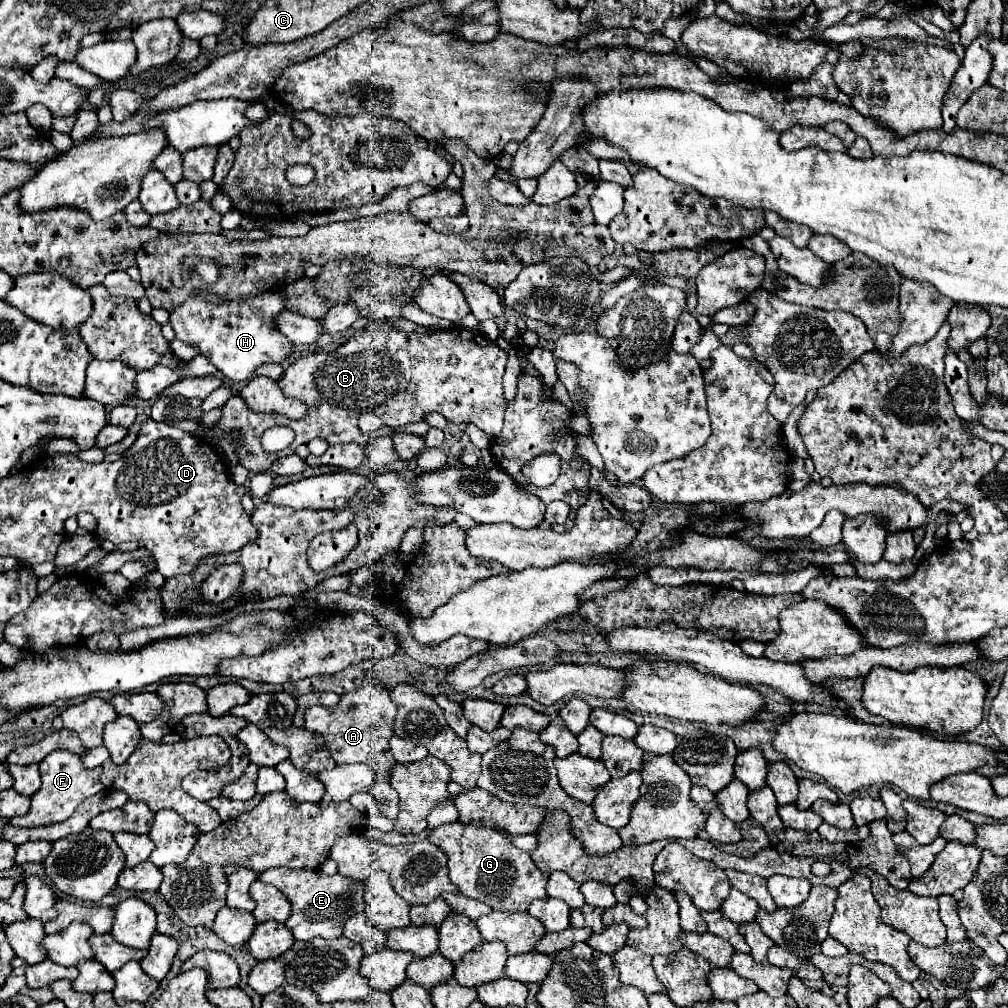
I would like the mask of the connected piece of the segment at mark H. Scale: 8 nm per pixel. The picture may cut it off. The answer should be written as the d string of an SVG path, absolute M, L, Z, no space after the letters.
M274 291L254 297L242 297L230 303L226 303L224 299L218 299L218 303L210 303L210 295L202 299L202 295L192 293L182 307L170 313L170 323L176 339L202 351L202 355L208 357L224 377L240 383L252 379L260 365L282 363L290 355L294 345L272 327L272 321L282 309L282 295Z

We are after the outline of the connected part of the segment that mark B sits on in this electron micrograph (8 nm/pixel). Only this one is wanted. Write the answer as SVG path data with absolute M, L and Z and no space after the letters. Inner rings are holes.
M372 321L364 331L352 335L344 345L340 345L332 353L312 353L308 357L298 357L282 375L280 389L284 395L290 395L294 399L300 399L310 405L310 415L300 421L290 421L282 415L258 415L244 409L242 397L230 397L226 405L222 407L222 417L212 429L212 439L224 439L232 431L240 431L242 437L236 441L236 453L240 459L240 465L244 465L248 471L268 471L274 463L274 453L266 453L260 445L260 437L266 429L274 425L286 425L294 429L296 439L292 445L288 445L284 451L278 453L278 457L294 453L294 449L302 443L312 441L314 437L326 439L330 445L338 443L358 443L364 445L366 435L358 427L358 417L364 411L374 411L378 417L384 419L384 431L388 427L404 427L408 423L422 421L428 413L440 413L450 423L474 423L484 433L498 437L502 431L502 419L504 419L504 405L506 399L502 395L502 377L506 369L506 351L500 349L494 341L486 339L480 331L472 333L466 329L452 329L452 331L438 331L432 335L422 333L406 333L398 331L396 327L388 325L388 321ZM450 355L458 359L458 365L450 365Z

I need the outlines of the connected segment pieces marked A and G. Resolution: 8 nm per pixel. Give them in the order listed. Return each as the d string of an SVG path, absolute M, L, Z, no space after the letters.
M366 683L356 691L344 693L334 707L306 709L306 729L324 737L324 743L336 763L368 763L372 767L372 771L376 773L372 795L388 819L394 819L398 815L398 793L390 787L390 771L396 765L396 759L388 749L388 741L394 735L394 715L396 705L392 703L388 689L374 683Z
M448 823L432 829L430 841L442 847L448 855L450 879L460 887L460 893L490 905L494 911L528 911L534 899L546 899L548 877L534 865L530 853L514 847L502 833L486 827Z

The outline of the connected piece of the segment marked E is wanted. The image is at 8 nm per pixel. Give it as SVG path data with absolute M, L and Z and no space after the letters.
M276 867L266 869L258 875L264 883L270 883L278 887L288 901L292 903L292 915L286 919L286 927L294 933L300 941L310 941L314 937L340 937L344 923L352 917L364 911L364 883L352 881L342 875L324 875L322 871L308 871L308 869L288 869L288 867Z

